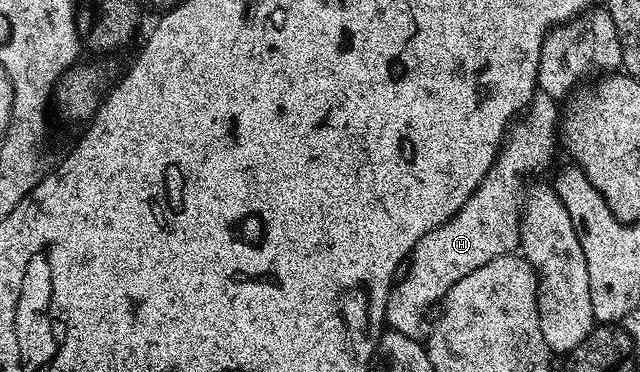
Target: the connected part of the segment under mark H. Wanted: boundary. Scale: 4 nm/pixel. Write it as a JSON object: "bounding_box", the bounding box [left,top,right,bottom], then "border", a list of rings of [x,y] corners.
{"bounding_box":[386,89,558,339],"border":[[[537,89],[528,101],[527,110],[511,123],[492,167],[476,191],[468,197],[466,204],[462,204],[459,212],[446,220],[446,224],[426,232],[426,236],[422,236],[422,240],[418,240],[412,250],[407,263],[408,271],[406,266],[389,292],[386,304],[386,313],[395,323],[398,332],[419,339],[425,329],[422,316],[432,305],[435,307],[442,303],[446,292],[450,292],[450,288],[454,288],[462,276],[470,276],[474,268],[482,268],[482,264],[490,264],[490,260],[513,253],[519,247],[520,212],[524,208],[526,193],[524,174],[551,160],[556,146],[558,150],[557,130],[557,99]]]}

